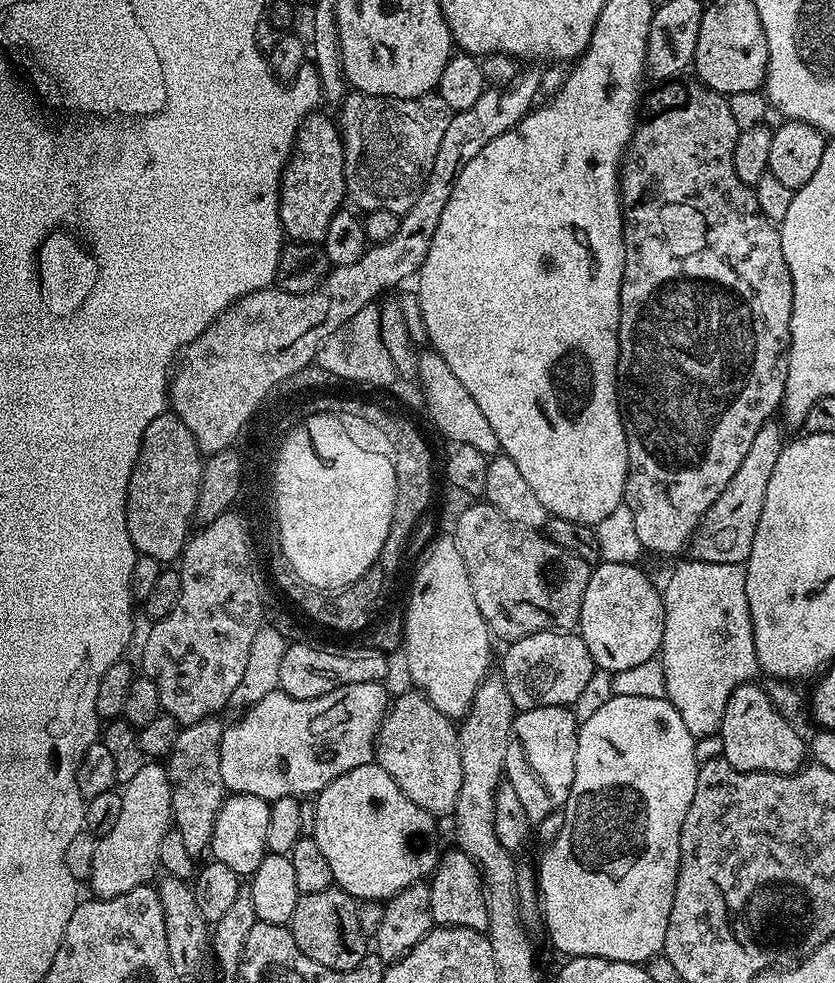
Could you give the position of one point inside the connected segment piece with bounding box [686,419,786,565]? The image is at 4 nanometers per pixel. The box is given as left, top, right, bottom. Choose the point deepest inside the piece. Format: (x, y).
(725, 535)

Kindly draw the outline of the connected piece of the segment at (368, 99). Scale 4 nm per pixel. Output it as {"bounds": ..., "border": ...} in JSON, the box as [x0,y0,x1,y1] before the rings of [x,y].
{"bounds":[338,90,454,214],"border":[[[355,90],[349,93],[338,115],[338,127],[344,141],[344,191],[347,199],[353,200],[357,209],[364,208],[365,213],[374,210],[390,210],[397,214],[408,212],[424,188],[442,134],[446,134],[446,126],[450,126],[454,113],[438,94],[403,100],[393,96],[371,96]]]}

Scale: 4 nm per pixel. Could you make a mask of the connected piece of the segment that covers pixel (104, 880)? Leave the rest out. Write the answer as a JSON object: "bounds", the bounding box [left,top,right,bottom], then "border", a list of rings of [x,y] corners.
{"bounds":[90,762,174,900],"border":[[[145,762],[142,770],[134,774],[134,778],[122,788],[122,808],[109,833],[99,837],[94,850],[94,866],[90,877],[92,884],[91,895],[93,897],[109,900],[118,894],[126,894],[138,886],[149,883],[155,872],[161,871],[160,851],[162,842],[168,837],[173,827],[174,819],[172,814],[172,782],[168,777],[168,769],[160,762]]]}

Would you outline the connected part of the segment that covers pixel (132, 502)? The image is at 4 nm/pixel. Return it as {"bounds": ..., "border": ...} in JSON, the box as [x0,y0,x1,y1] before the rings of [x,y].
{"bounds":[126,410,205,566],"border":[[[165,410],[161,416],[154,418],[146,426],[144,441],[138,454],[138,462],[130,474],[130,486],[126,498],[126,524],[130,530],[130,542],[134,542],[139,555],[148,555],[152,562],[161,560],[161,565],[168,566],[179,561],[184,555],[184,547],[189,542],[193,531],[196,503],[200,497],[200,479],[204,473],[205,457],[194,442],[194,434],[182,422],[182,418],[171,410]]]}

